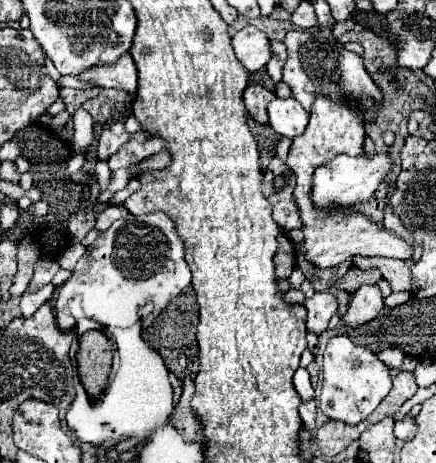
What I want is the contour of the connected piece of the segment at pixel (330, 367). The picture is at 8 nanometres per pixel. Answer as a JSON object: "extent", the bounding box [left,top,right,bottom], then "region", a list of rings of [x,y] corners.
{"extent":[320,334,392,424],"region":[[[346,334],[330,338],[324,360],[322,360],[322,392],[320,392],[320,410],[332,418],[346,424],[362,422],[380,400],[390,392],[392,378],[388,374],[388,366],[378,360],[370,350],[360,348],[350,342]]]}

